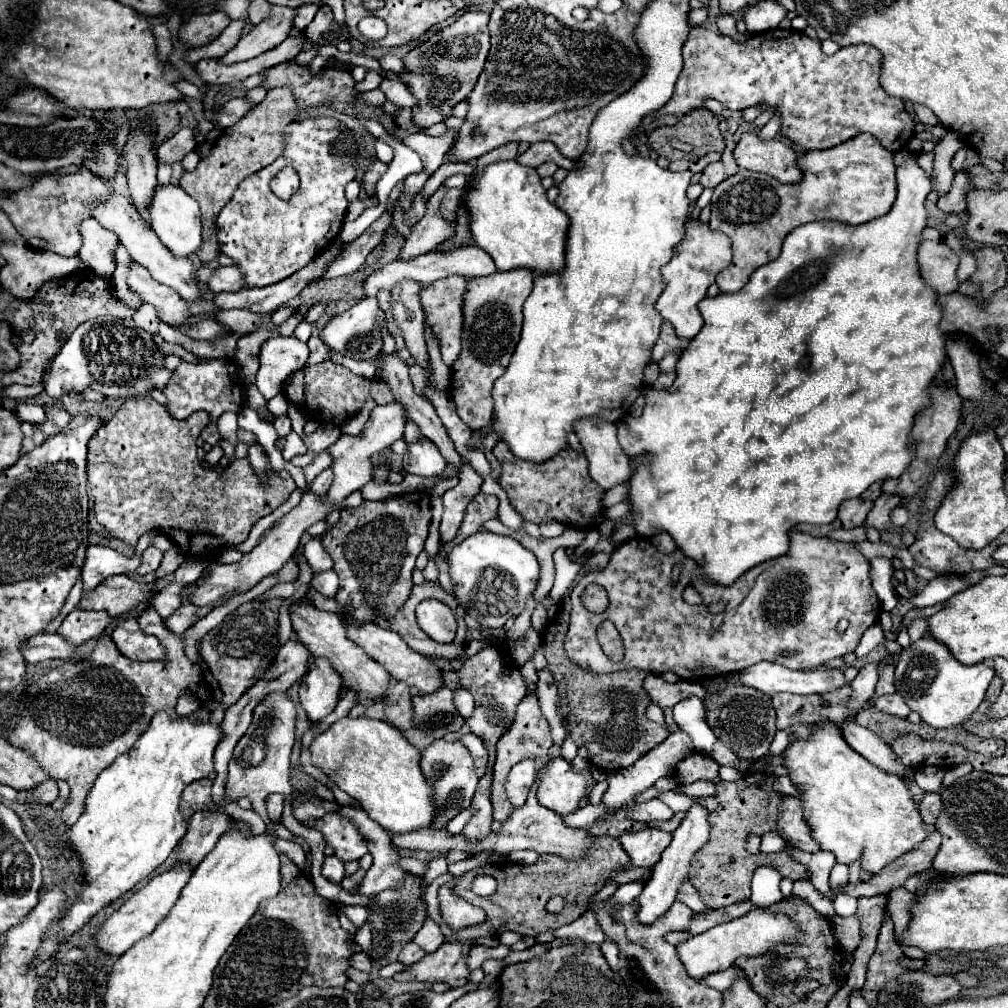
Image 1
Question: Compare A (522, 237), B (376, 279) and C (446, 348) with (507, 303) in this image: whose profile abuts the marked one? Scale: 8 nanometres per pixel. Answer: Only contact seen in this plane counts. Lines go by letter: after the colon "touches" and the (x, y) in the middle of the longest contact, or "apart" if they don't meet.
A: touches (517, 269)
B: touches (483, 276)
C: touches (462, 323)

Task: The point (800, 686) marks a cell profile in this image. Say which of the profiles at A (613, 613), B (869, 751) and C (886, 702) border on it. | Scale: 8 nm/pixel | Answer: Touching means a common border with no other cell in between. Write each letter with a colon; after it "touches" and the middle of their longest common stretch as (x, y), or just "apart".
A: touches (782, 665)
B: apart
C: apart

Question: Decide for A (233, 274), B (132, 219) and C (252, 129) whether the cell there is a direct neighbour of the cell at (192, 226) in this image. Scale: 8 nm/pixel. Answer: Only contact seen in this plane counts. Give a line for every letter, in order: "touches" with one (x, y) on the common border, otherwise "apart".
A: apart
B: touches (163, 243)
C: touches (200, 214)

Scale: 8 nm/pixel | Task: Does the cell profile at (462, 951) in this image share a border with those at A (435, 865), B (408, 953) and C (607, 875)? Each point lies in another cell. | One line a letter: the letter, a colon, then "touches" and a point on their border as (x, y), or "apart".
A: apart
B: touches (418, 960)
C: touches (457, 938)

